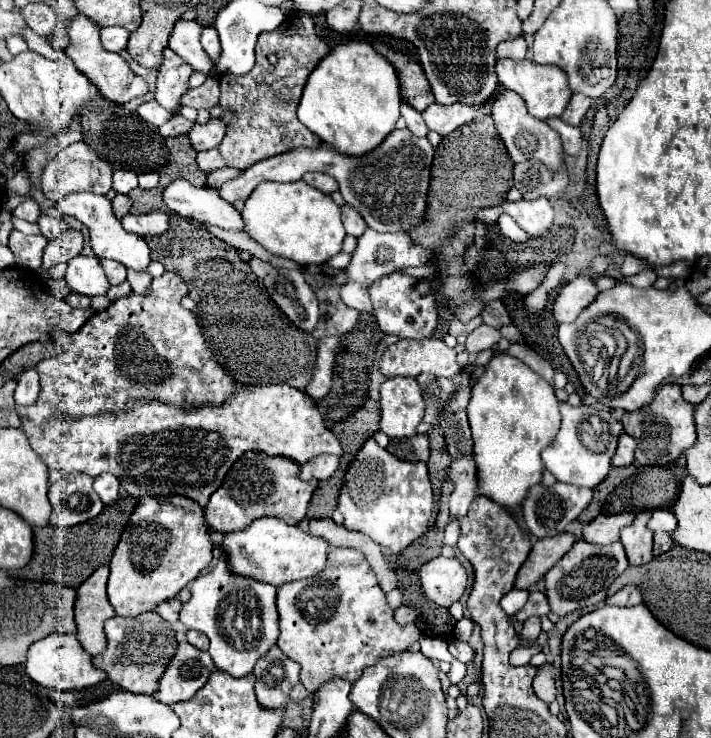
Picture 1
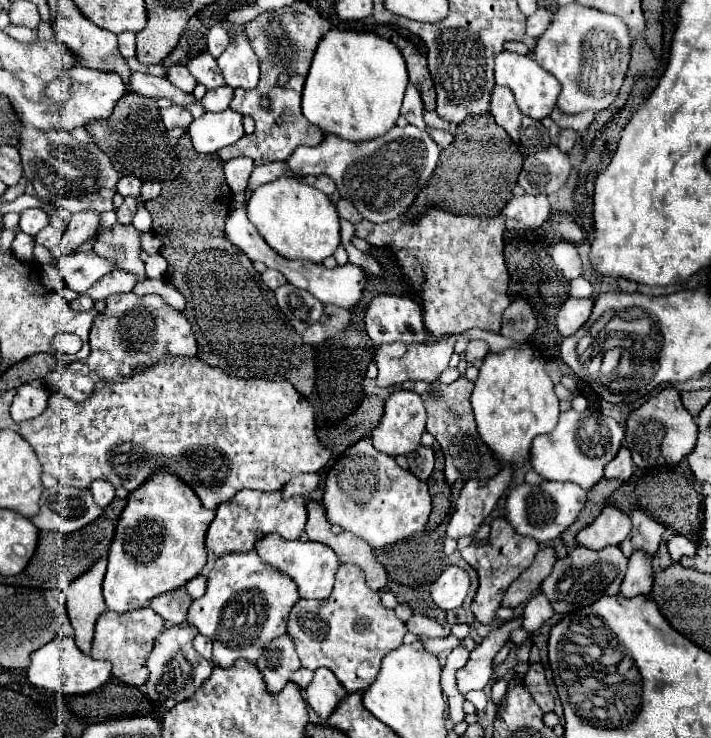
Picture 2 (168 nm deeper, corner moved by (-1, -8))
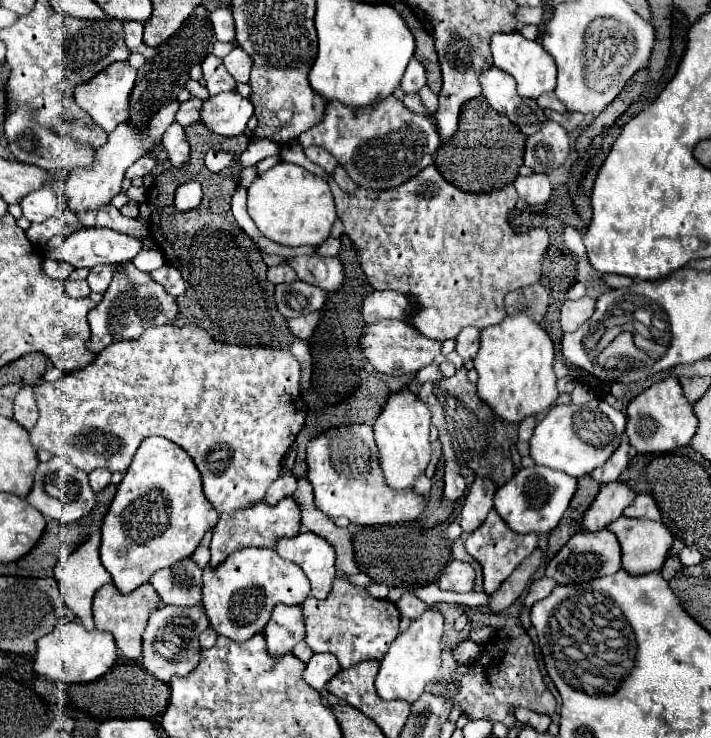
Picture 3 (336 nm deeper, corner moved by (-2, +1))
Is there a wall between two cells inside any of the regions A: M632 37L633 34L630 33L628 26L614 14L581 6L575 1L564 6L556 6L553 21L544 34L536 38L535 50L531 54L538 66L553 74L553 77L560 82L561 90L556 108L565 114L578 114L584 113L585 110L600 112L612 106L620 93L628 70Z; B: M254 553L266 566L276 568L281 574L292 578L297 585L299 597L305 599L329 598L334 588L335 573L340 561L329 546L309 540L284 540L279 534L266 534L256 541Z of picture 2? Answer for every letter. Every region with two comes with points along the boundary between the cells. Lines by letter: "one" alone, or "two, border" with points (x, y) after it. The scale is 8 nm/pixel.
A: one
B: one

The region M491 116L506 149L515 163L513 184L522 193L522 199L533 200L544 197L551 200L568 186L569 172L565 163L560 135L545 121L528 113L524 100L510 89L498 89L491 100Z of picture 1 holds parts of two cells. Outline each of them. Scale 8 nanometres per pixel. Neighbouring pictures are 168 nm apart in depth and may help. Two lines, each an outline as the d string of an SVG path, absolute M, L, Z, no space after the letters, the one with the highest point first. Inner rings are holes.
M499 88L491 100L491 116L514 163L535 159L545 163L549 170L559 170L561 162L565 161L566 157L560 135L545 121L540 121L529 114L524 100L517 92Z
M535 159L515 163L513 184L522 193L522 199L544 197L551 200L568 186L567 163L561 162L559 170L549 170L545 163Z

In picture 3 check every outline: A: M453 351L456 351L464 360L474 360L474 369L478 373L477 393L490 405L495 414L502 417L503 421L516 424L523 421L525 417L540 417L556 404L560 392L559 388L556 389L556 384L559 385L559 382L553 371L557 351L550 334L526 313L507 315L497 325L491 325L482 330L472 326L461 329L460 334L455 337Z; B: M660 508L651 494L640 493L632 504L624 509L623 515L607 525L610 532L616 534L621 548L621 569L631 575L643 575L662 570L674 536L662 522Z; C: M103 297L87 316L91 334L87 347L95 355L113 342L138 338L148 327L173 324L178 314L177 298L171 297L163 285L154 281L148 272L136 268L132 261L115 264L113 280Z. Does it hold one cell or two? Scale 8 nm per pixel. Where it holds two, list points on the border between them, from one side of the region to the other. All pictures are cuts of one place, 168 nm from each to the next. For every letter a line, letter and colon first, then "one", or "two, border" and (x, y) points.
A: two, border (481, 330), (478, 338), (479, 345), (473, 357), (474, 359)
B: two, border (623, 515), (642, 517), (661, 521)
C: one

